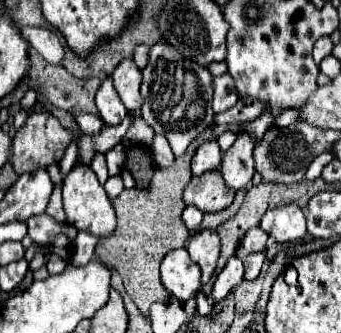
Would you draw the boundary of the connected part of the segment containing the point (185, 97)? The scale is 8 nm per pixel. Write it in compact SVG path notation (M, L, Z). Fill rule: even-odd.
M165 40L151 46L149 64L143 70L141 94L145 98L141 106L143 120L157 134L163 134L169 140L175 156L181 156L181 152L187 150L189 142L197 138L213 122L213 108L211 108L213 76L211 72L199 66L195 60L181 56L181 52L175 50Z

